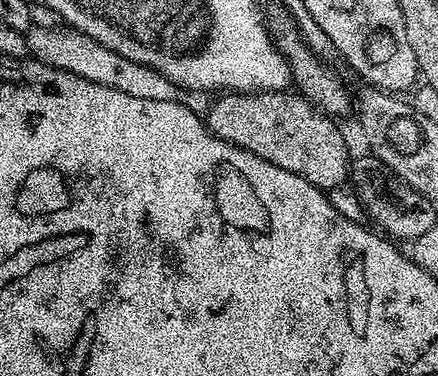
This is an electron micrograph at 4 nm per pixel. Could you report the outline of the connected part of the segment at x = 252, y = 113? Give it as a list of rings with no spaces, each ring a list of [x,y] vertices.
[[[287,90],[221,94],[208,104],[206,112],[208,128],[222,141],[233,143],[243,151],[254,153],[278,165],[278,169],[298,173],[316,187],[329,189],[341,186],[350,175],[350,154],[348,155],[347,149],[344,148],[343,133],[336,128],[337,120],[317,109],[299,94],[296,94],[297,96],[288,94]]]

